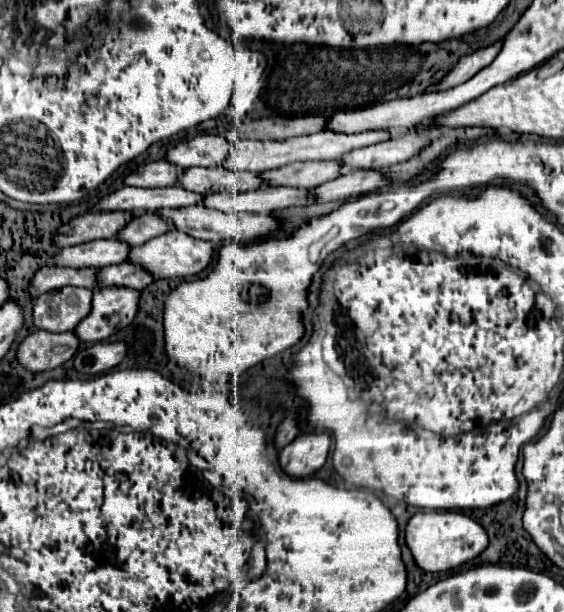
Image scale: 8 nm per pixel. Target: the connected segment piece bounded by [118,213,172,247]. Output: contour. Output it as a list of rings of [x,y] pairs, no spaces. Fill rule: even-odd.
[[[144,213],[140,217],[134,217],[120,233],[118,237],[122,241],[126,241],[128,245],[136,247],[142,245],[158,235],[164,235],[168,231],[172,231],[172,225],[168,225],[168,221],[162,221],[164,217],[160,217],[158,213]]]

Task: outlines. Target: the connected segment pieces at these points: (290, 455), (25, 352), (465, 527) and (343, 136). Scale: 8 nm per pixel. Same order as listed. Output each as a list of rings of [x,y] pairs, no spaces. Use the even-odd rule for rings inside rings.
[[[324,431],[300,433],[280,451],[280,465],[292,477],[308,477],[318,471],[330,449],[330,435]]]
[[[36,329],[20,343],[18,361],[34,373],[48,371],[66,363],[78,351],[78,347],[80,339],[74,331],[48,333],[44,329]]]
[[[420,511],[406,527],[406,543],[424,571],[450,571],[472,561],[488,547],[488,535],[480,523],[460,511]]]
[[[330,129],[308,135],[308,137],[292,137],[286,141],[250,141],[244,139],[236,145],[236,153],[232,153],[228,157],[228,161],[224,163],[224,167],[232,169],[232,171],[264,171],[264,169],[278,169],[284,167],[288,163],[296,163],[296,161],[326,161],[326,159],[340,159],[344,157],[344,153],[350,153],[352,149],[360,149],[360,147],[368,147],[380,141],[390,139],[390,129],[372,129],[372,131],[364,131],[364,133],[332,133]]]

